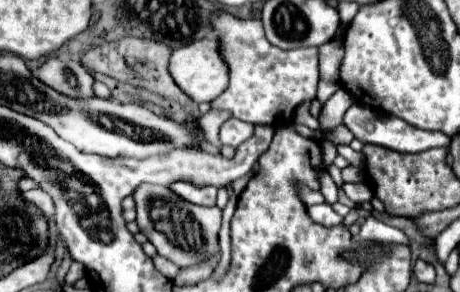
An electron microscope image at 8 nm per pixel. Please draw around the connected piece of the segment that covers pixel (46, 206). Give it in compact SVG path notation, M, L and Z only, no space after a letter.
M28 190L28 192L22 192L22 196L24 196L24 200L28 200L30 204L34 204L36 208L40 208L42 210L42 214L46 214L48 218L54 214L54 204L52 204L52 198L46 194L46 192L42 192L42 190Z

